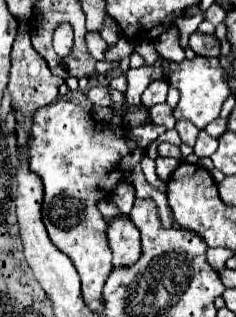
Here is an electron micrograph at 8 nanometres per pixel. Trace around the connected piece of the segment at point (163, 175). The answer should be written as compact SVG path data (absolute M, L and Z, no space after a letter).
M158 156L156 158L156 174L158 174L158 178L160 180L168 180L170 174L178 168L178 164L180 164L180 160L176 160L176 158L162 158L162 156Z

